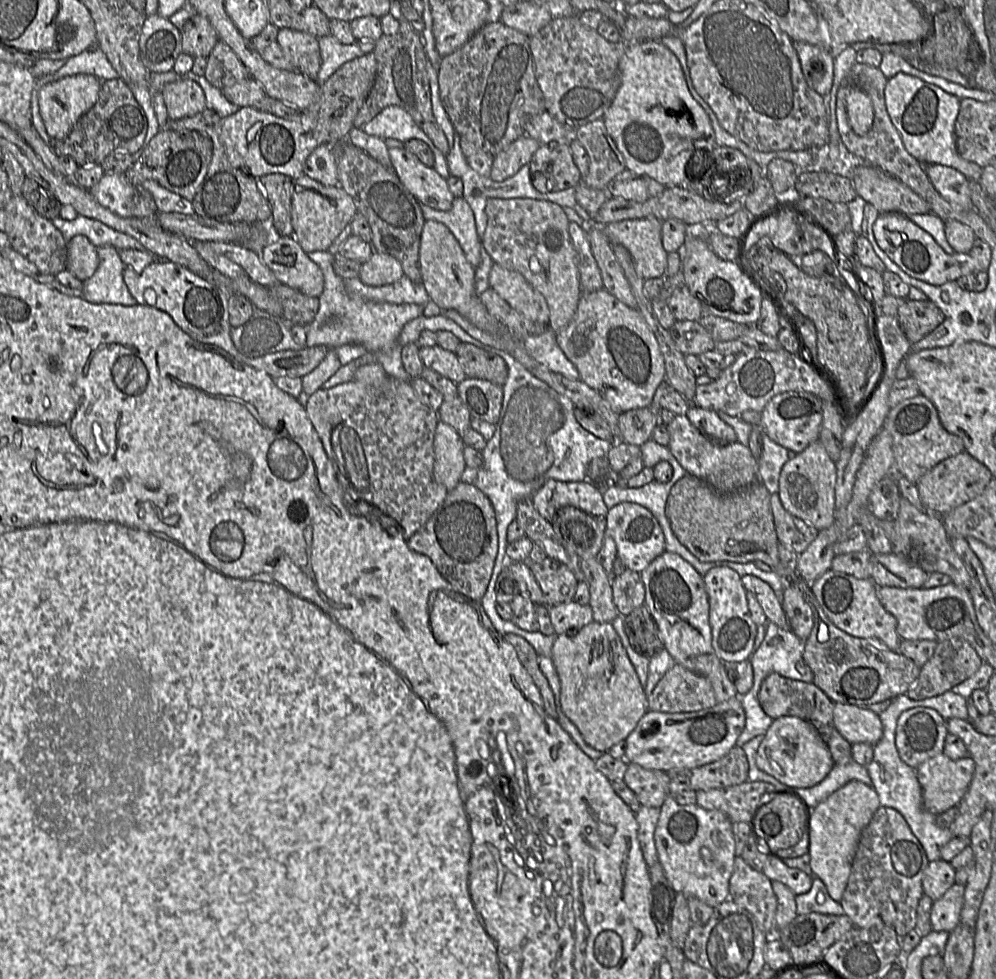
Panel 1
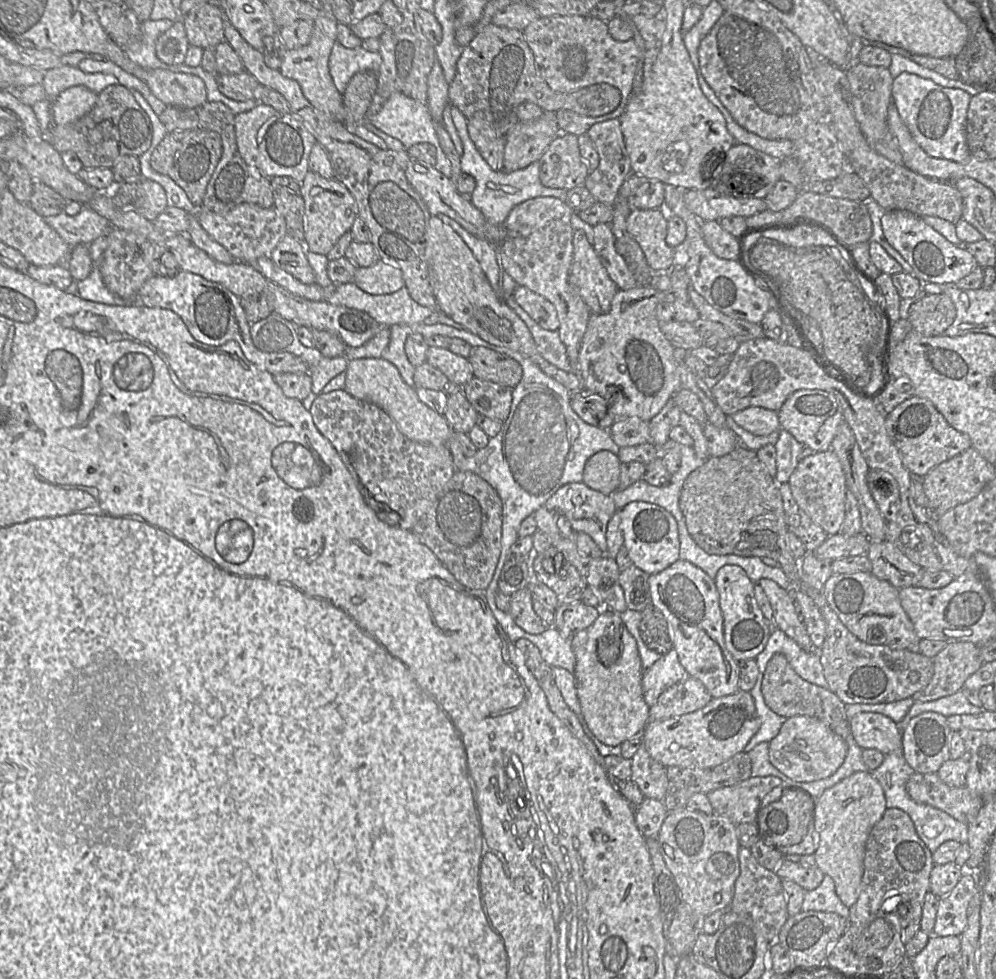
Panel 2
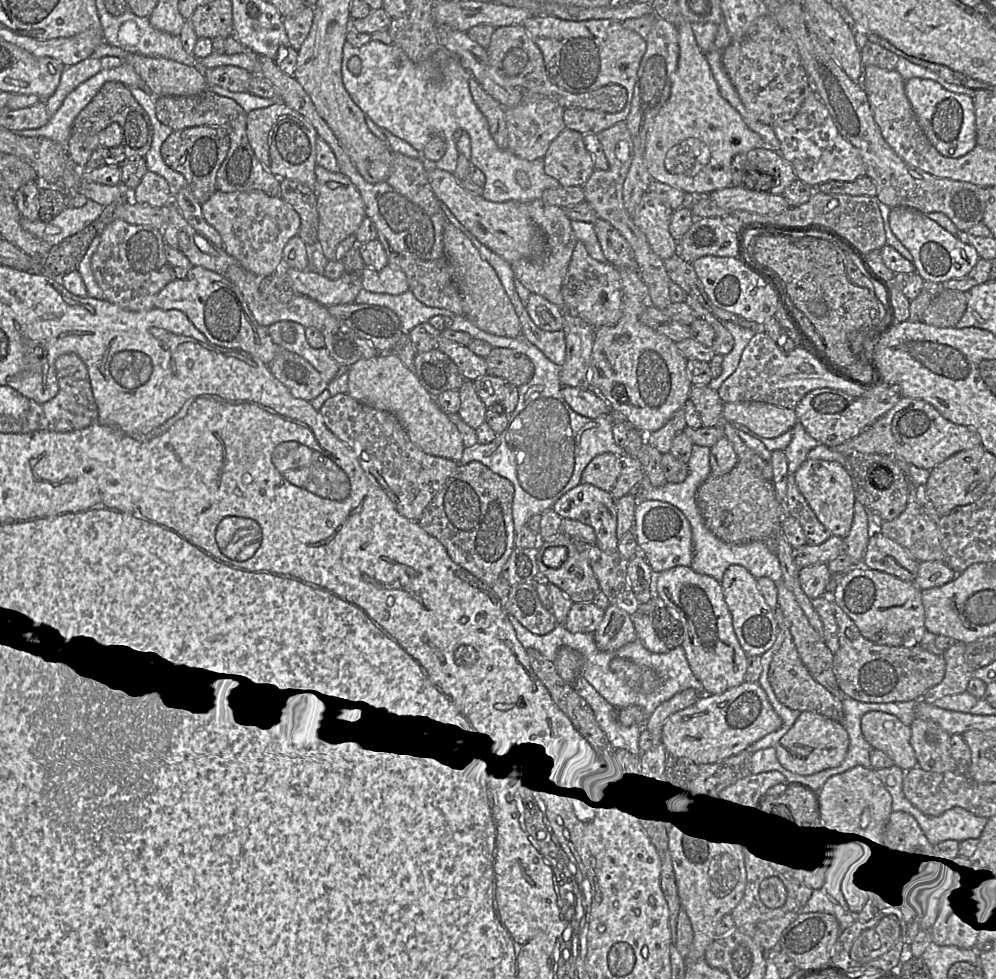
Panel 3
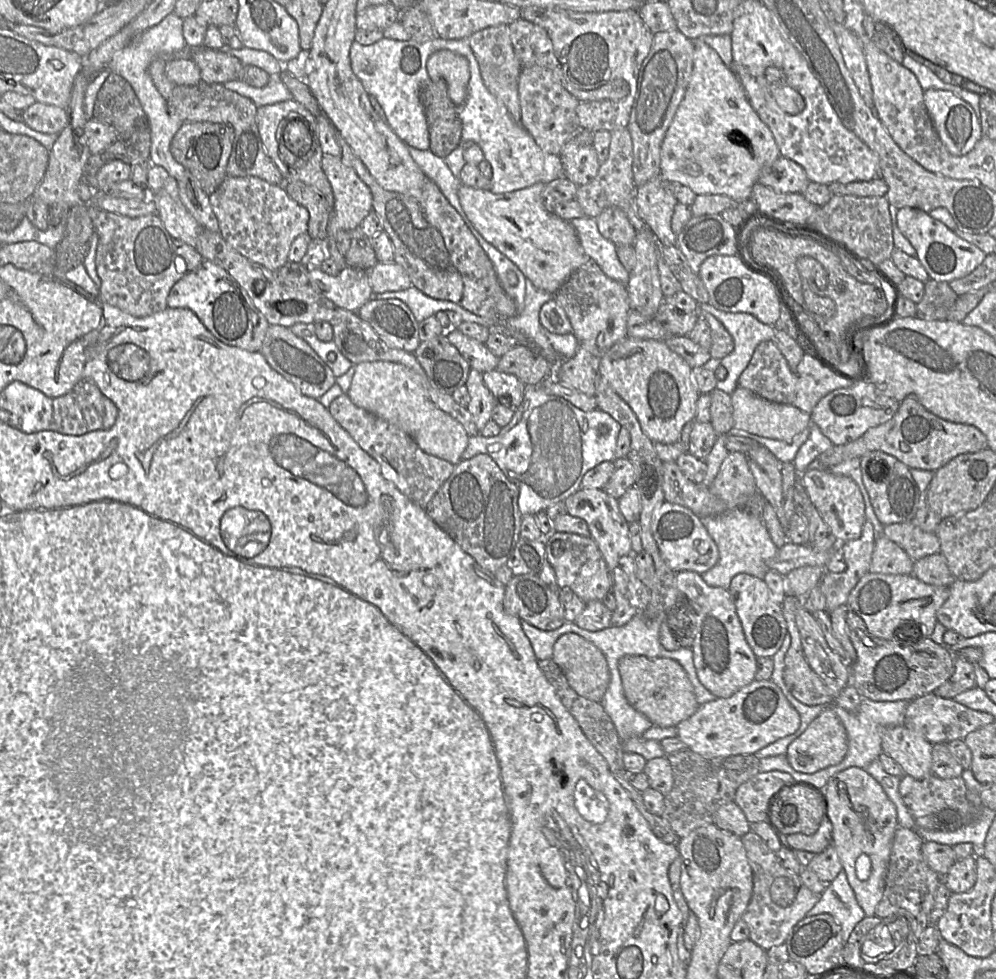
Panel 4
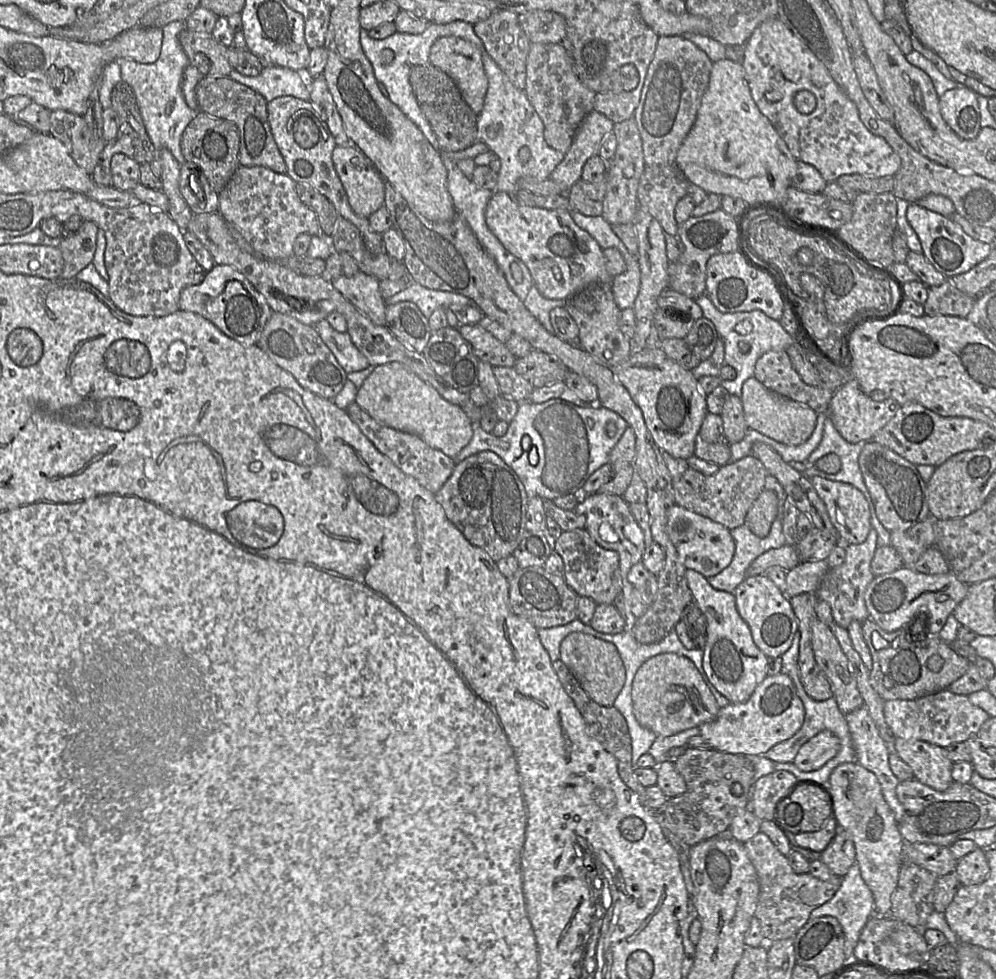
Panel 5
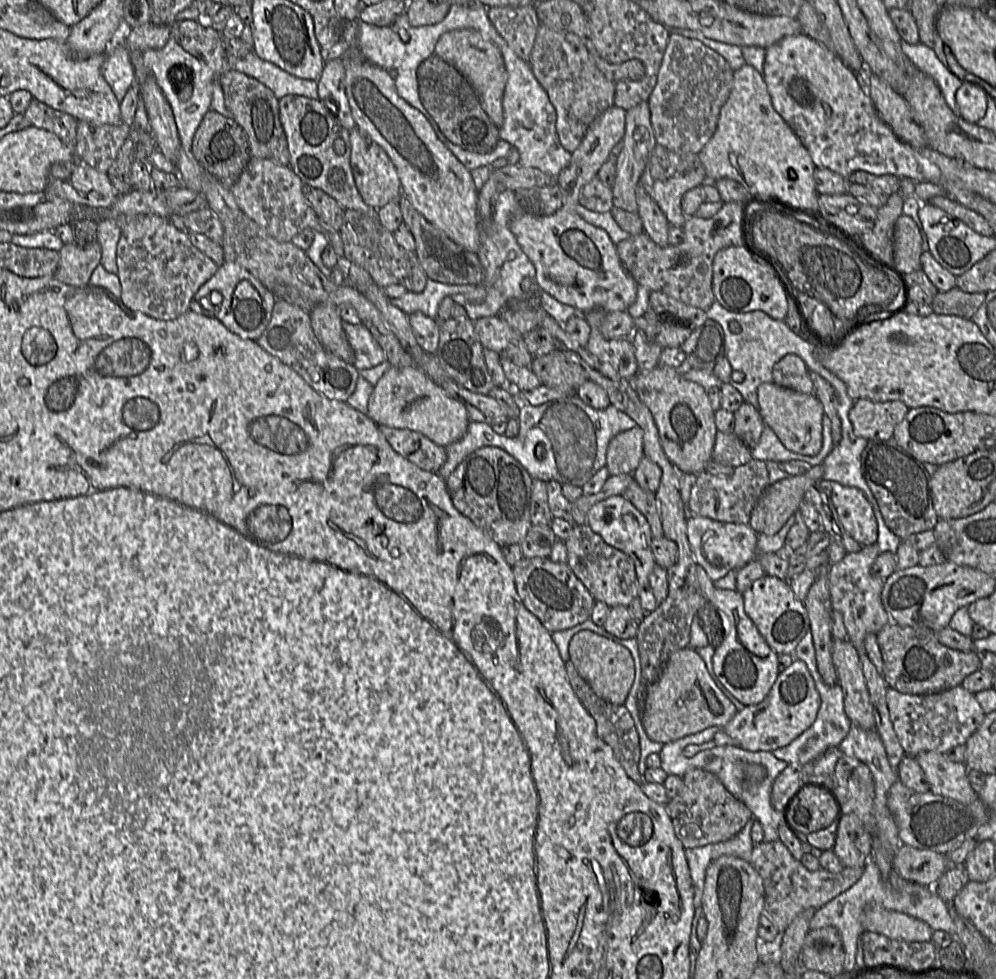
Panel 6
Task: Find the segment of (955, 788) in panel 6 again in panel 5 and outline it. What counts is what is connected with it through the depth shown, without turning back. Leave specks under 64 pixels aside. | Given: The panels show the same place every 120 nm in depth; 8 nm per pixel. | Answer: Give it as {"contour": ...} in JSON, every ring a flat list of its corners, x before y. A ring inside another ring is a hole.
{"contour":[[895,738,891,751,911,768,914,779,922,784,937,791,944,791,953,784,951,776,953,762,947,758,944,748,924,741,907,741]]}

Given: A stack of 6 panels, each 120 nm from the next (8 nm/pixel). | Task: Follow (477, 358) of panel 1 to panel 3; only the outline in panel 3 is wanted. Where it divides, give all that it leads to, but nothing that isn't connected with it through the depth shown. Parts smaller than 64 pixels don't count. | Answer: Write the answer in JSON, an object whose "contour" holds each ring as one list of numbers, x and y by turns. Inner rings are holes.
{"contour":[[493,348,485,361,487,375,502,378,516,387,527,384,534,375,531,360,509,348]]}

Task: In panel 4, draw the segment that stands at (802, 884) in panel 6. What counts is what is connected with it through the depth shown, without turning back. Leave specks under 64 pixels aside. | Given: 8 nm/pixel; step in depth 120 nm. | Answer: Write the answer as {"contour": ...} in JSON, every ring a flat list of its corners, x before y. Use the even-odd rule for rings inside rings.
{"contour":[[749,831,741,840,753,872,752,896,741,919,748,926,749,939,768,951,784,944,794,926,807,916,821,894,812,892,803,884,799,874,786,869,759,835]]}

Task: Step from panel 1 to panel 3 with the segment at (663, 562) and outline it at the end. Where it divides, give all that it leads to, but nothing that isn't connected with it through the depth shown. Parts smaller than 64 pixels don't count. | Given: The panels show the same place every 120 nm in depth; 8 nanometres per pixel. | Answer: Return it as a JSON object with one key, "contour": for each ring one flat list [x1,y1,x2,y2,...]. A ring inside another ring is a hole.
{"contour":[[677,566,657,574,655,596,683,624,684,640,681,647,706,695,723,694,745,682,748,656,735,634,732,615,719,582,695,572,689,566]]}

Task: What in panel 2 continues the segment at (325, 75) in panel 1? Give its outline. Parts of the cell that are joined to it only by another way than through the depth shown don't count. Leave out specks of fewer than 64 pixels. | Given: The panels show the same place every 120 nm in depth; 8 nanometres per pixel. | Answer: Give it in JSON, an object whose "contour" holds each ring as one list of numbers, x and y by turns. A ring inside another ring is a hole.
{"contour":[[337,41,329,57,329,72,337,90,343,93,354,74,362,71,377,74,381,62,378,51,367,51,361,47,350,49]]}

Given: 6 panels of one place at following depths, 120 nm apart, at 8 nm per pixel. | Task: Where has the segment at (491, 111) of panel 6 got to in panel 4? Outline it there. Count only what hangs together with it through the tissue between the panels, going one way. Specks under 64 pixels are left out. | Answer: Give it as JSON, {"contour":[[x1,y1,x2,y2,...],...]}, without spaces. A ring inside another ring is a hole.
{"contour":[[450,50,434,52,427,61,429,78,443,81,448,89,448,95,455,105,464,103,468,92,470,69,468,60]]}

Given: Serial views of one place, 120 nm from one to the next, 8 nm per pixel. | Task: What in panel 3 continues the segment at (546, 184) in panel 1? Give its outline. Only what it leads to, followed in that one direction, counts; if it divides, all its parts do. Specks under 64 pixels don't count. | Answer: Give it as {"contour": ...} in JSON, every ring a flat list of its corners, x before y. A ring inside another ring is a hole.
{"contour":[[566,128,543,157,545,173,563,187,583,187,595,170,593,157,585,147,583,136]]}

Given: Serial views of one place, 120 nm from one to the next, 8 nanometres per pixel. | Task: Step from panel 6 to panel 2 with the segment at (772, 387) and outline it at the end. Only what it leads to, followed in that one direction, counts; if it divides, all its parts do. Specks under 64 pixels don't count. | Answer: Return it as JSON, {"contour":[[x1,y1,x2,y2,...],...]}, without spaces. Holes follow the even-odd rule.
{"contour":[[750,406,731,416,740,427,757,436,781,430,778,413,774,410]]}

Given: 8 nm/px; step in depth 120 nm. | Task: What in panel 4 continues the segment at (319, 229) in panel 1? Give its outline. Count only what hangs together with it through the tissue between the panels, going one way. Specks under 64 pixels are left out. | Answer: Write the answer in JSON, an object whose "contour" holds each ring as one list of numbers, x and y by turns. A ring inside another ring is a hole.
{"contour":[[325,154,322,158,322,169,331,184,334,197,331,217,327,227,325,249,327,257,331,257,343,269,348,266,346,265,345,256,340,253,337,247,335,236,341,230,352,231,360,226,363,219,372,211,372,194,369,187,359,178,356,171,352,167,347,166,341,157]]}

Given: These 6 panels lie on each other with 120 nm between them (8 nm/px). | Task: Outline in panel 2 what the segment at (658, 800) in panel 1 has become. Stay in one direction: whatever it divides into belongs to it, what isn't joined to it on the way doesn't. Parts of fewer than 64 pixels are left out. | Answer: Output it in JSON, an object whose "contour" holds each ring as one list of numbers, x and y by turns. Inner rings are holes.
{"contour":[[644,746,631,758,630,778,637,784,645,798,663,800,667,790,666,768,655,761]]}

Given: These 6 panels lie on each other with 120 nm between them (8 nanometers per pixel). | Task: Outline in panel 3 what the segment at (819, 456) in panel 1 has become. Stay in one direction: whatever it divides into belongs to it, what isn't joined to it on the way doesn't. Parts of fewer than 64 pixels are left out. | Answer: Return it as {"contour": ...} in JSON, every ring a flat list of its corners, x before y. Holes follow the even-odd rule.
{"contour":[[806,459,794,477,799,491,818,520,832,535,844,539,852,526,856,501,856,486,851,474,838,462]]}

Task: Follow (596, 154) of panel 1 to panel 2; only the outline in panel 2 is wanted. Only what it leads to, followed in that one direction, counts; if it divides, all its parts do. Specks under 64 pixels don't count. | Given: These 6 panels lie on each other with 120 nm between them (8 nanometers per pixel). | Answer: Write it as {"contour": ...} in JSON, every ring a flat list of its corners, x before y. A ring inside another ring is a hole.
{"contour":[[609,119,594,124,587,135,592,140,598,155,598,167,587,175,583,186,590,192,596,202,614,205,619,197,619,189,625,179,632,173,630,158,627,153,619,119]]}

